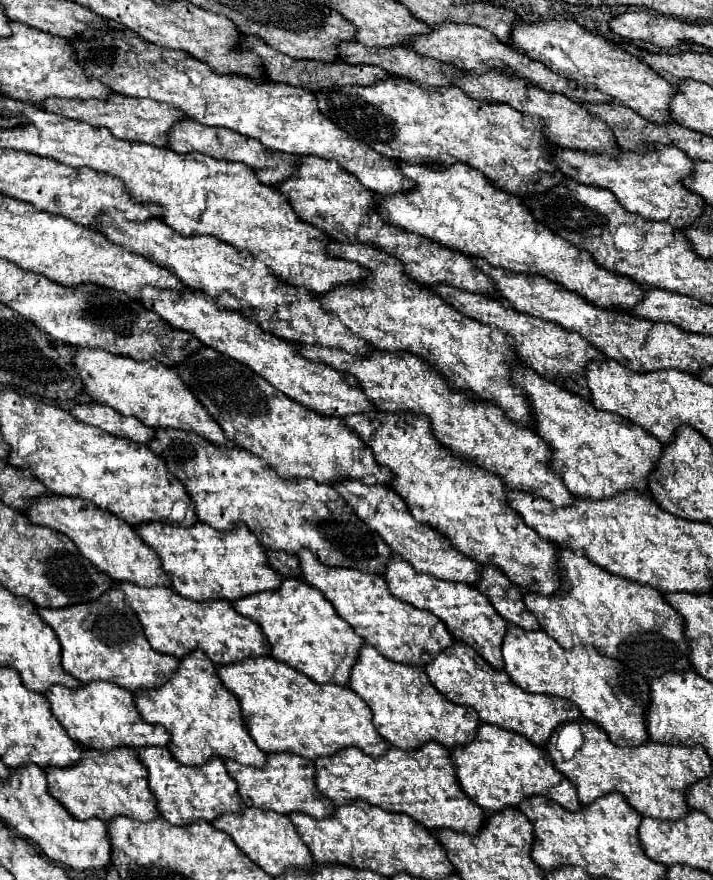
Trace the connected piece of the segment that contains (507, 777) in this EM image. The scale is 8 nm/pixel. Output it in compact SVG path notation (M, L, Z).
M481 724L477 738L471 744L451 750L451 760L457 768L457 778L463 792L487 812L517 808L531 796L545 796L571 812L577 812L581 808L575 786L553 766L551 756L543 748L539 750L535 744L525 740L521 734Z

